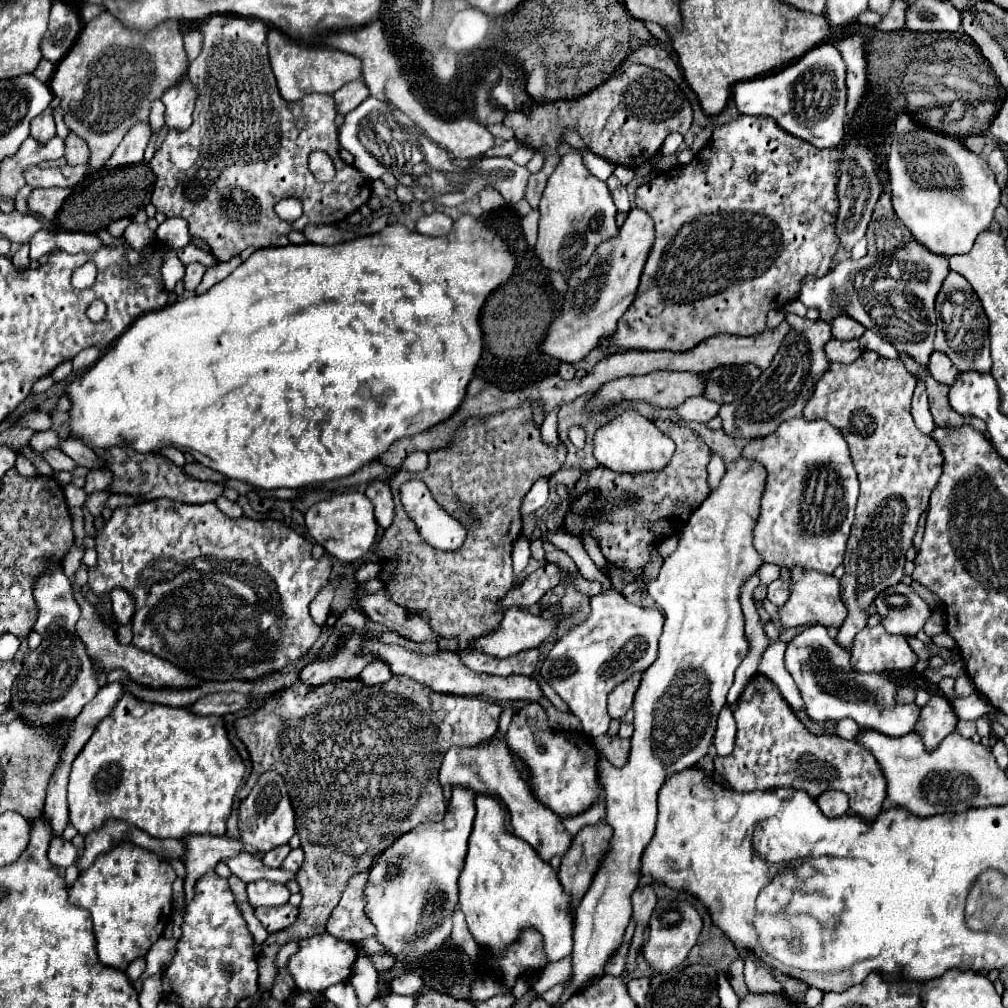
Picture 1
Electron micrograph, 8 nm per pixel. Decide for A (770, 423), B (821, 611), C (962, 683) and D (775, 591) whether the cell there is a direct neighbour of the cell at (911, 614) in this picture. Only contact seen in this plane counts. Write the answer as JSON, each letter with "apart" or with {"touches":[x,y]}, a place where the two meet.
{"A":"apart","B":"apart","C":"apart","D":"apart"}

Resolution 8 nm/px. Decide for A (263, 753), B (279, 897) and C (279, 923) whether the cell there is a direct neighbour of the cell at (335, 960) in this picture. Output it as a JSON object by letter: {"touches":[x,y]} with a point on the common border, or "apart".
{"A":{"touches":[312,936]},"B":"apart","C":"apart"}

